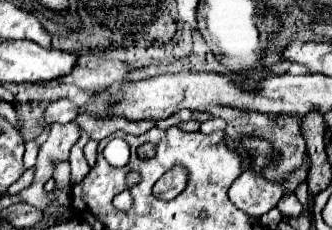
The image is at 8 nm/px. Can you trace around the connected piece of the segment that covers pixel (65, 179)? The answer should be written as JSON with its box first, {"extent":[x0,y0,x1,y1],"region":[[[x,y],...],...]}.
{"extent":[53,162,69,188],"region":[[[59,162],[59,166],[55,166],[53,170],[53,178],[57,182],[57,188],[65,188],[69,186],[69,162]]]}

